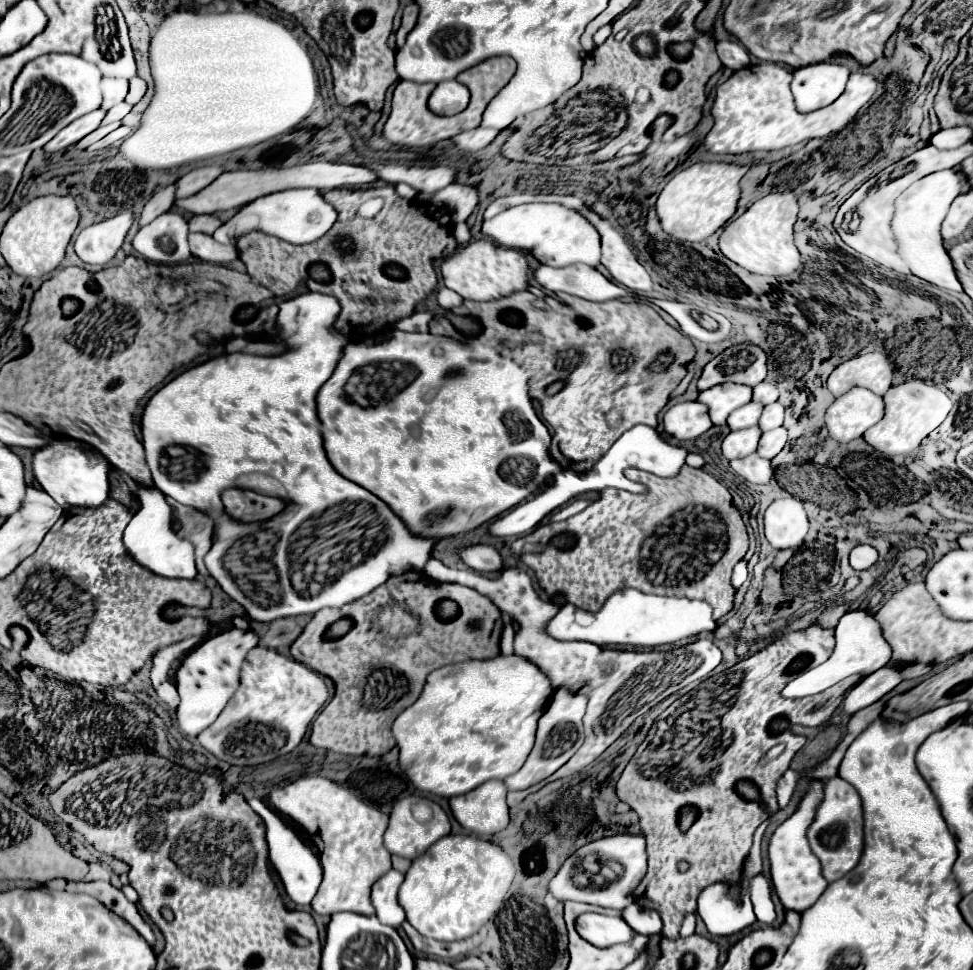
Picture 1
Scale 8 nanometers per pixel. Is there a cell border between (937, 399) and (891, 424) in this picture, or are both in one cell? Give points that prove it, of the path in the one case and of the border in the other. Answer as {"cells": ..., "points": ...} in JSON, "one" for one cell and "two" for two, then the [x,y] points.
{"cells":"one","points":[[914,419]]}

